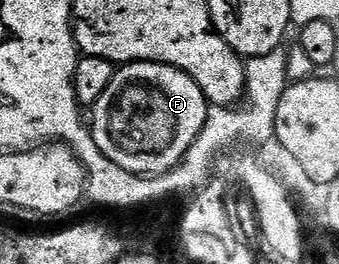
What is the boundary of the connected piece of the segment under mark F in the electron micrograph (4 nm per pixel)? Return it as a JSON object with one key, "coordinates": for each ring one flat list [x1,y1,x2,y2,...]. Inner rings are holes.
{"coordinates":[[132,60,130,64,116,67,109,86,105,86,105,94,101,94,101,98,97,98,97,102,90,109,91,137,97,142,101,154,117,162,117,166,138,176,162,176,176,168,193,146,205,124,208,107,203,91,199,89,197,82,193,82,193,78,189,78,189,74,168,64]]}

